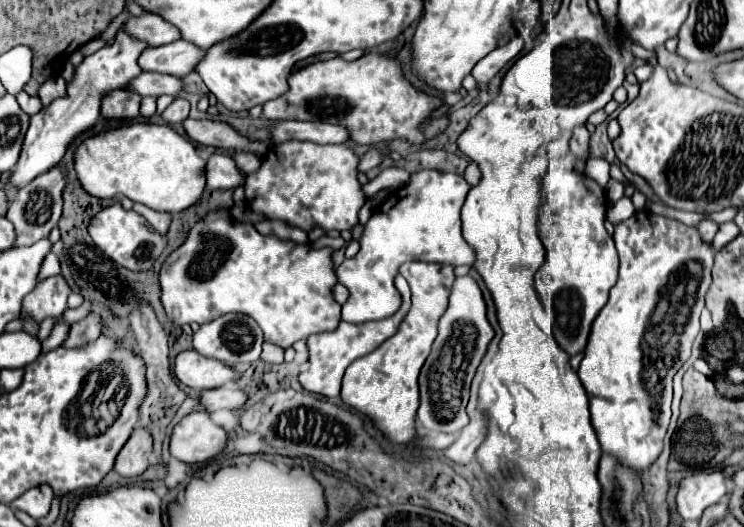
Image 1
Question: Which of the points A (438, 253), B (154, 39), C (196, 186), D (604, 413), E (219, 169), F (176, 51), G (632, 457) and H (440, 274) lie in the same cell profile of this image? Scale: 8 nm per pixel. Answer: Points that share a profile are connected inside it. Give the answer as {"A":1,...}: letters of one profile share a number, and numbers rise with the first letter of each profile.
{"A":1,"B":2,"C":3,"D":4,"E":5,"F":6,"G":4,"H":7}

